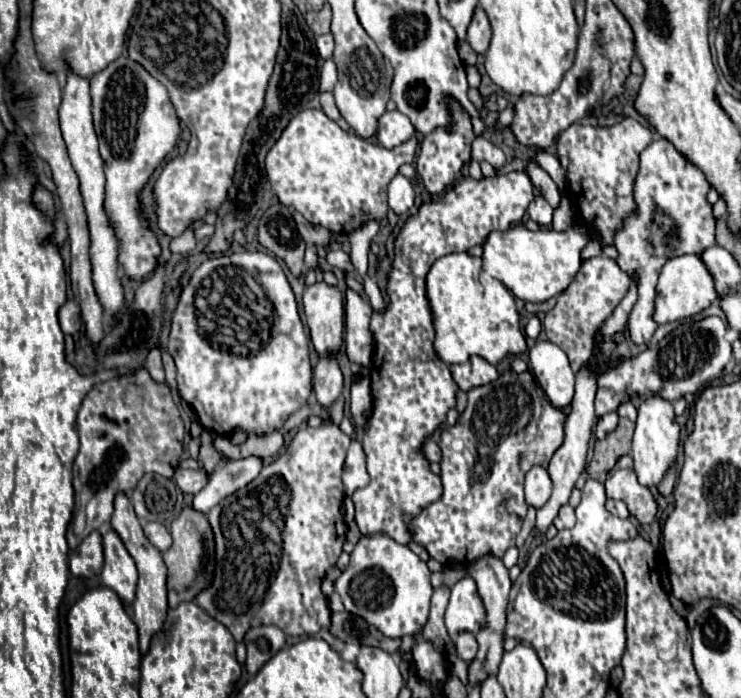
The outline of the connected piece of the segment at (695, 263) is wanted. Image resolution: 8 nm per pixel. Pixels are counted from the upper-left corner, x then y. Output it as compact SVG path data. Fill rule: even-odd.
M685 254L685 256L675 256L665 262L665 266L659 272L659 282L655 288L655 310L653 310L653 320L657 324L667 324L675 322L681 318L695 316L703 308L711 306L715 302L715 284L705 270L705 264L697 254Z

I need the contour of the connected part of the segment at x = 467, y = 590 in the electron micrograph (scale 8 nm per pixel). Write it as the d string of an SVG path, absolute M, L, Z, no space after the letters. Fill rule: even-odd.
M471 576L461 578L451 588L451 600L445 612L445 626L449 636L457 636L461 630L479 632L485 626L485 606Z

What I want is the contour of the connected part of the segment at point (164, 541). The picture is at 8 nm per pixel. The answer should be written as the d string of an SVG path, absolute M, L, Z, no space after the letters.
M147 522L147 524L143 526L143 532L145 532L147 540L149 540L153 546L157 546L161 552L165 552L165 550L171 546L171 542L173 542L169 530L167 530L163 524L159 524L159 522Z

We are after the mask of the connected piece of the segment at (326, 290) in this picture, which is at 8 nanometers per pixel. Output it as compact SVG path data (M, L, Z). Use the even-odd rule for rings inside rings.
M315 282L315 284L307 286L303 292L303 308L305 308L307 326L309 326L315 350L319 354L325 354L325 350L337 352L343 342L343 320L345 320L341 290L337 286L327 284L327 282Z

